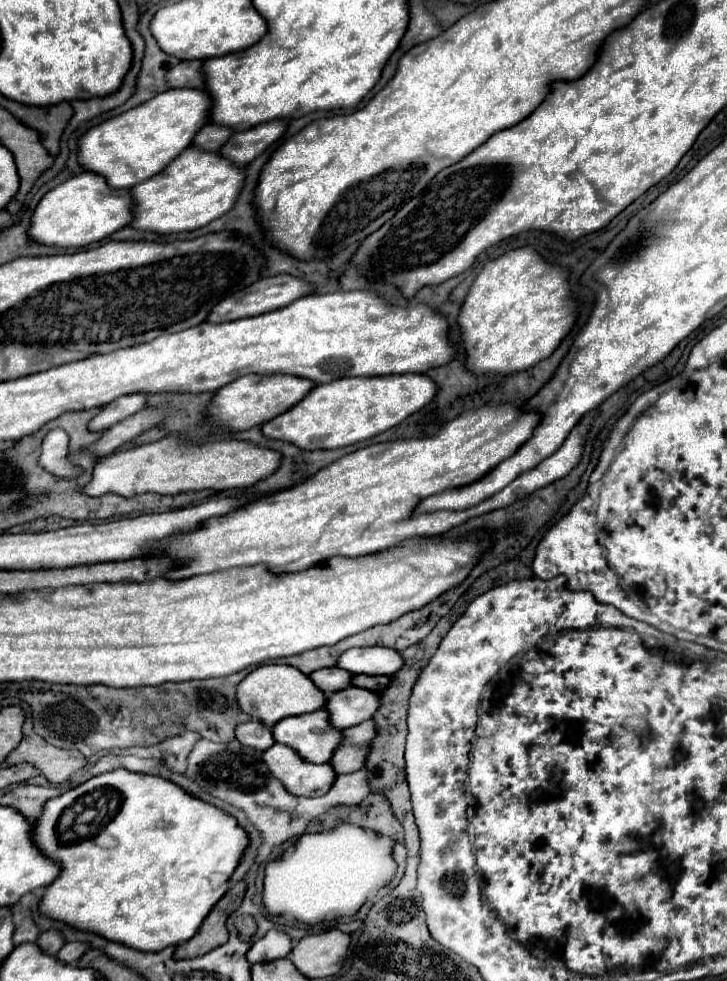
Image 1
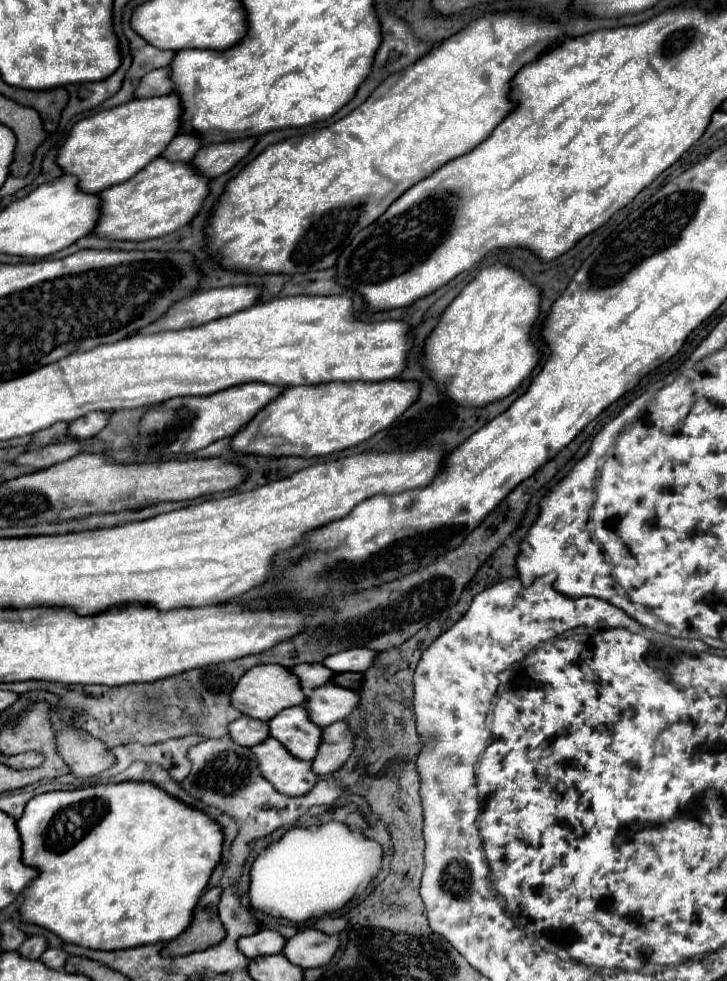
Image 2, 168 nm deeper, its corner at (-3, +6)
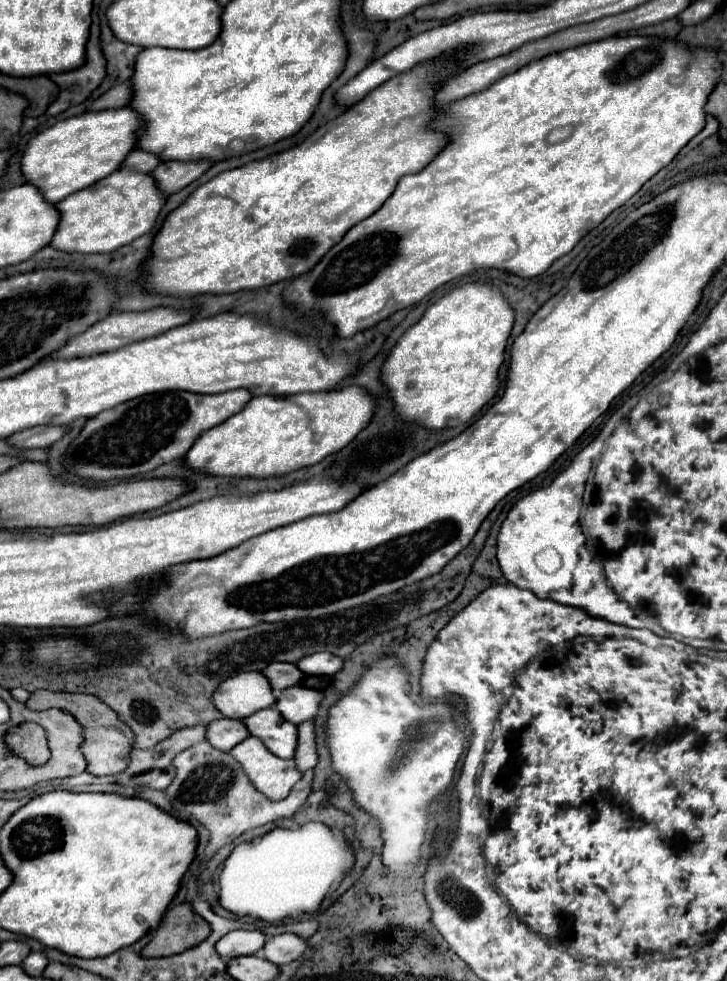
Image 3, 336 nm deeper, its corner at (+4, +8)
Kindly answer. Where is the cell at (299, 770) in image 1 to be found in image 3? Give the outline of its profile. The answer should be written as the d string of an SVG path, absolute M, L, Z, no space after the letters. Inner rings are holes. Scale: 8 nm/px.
M247 737L231 749L231 755L245 767L251 783L269 799L285 799L293 785L301 779L301 771L295 761L273 755L263 741Z

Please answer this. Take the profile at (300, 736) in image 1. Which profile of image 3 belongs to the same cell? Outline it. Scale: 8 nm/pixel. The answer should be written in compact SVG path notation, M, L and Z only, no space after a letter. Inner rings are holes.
M273 707L257 711L255 715L245 719L245 725L251 735L259 737L265 747L281 757L281 759L293 759L297 749L297 725L285 721L279 711Z

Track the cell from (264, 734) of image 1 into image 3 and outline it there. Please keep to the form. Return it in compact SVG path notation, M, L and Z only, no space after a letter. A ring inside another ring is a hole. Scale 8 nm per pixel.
M223 717L223 719L209 723L207 737L209 737L209 743L213 743L213 747L217 747L221 751L231 751L237 743L241 743L249 737L249 731L245 729L243 721Z

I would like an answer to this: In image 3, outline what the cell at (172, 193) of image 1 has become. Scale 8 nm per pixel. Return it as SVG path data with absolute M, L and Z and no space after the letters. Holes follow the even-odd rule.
M119 169L113 175L57 203L61 211L61 221L51 245L61 251L75 251L75 253L115 251L135 241L137 237L149 233L165 203L167 195L157 187L155 177L151 173Z

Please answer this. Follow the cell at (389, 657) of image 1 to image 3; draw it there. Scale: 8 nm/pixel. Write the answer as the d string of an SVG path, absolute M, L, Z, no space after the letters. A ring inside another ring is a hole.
M317 653L301 659L297 665L307 675L335 675L337 671L343 669L343 659L329 653Z

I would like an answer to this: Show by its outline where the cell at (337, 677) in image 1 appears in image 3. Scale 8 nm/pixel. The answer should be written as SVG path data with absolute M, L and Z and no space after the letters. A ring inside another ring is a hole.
M269 663L269 667L263 669L263 675L269 677L273 691L295 687L305 677L305 673L295 663Z

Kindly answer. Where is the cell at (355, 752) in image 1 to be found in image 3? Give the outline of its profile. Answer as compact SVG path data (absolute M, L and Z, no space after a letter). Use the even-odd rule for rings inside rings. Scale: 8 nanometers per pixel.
M305 721L297 729L299 729L299 745L295 753L295 763L299 771L307 771L319 763L317 743L315 743L315 725L313 721Z

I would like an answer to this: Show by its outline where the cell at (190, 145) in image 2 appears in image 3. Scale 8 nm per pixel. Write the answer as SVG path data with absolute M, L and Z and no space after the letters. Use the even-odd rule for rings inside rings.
M133 149L123 163L123 169L129 167L131 171L153 171L161 163L161 157L143 149Z

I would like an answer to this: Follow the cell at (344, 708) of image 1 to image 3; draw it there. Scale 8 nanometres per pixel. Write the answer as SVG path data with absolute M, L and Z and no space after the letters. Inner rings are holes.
M289 687L285 691L279 693L277 697L277 711L281 711L281 715L299 725L305 721L313 721L319 713L323 695L317 689L309 689L309 687Z

